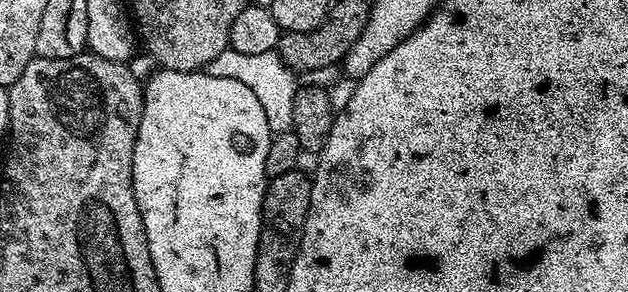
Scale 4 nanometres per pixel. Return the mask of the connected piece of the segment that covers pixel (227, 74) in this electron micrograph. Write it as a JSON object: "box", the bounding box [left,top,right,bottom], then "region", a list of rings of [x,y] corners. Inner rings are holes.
{"box":[204,50,299,135],"region":[[[224,50],[205,65],[204,73],[219,76],[223,80],[239,80],[239,84],[247,84],[252,94],[263,104],[263,112],[267,112],[270,135],[282,134],[293,128],[295,112],[295,92],[299,89],[298,75],[281,59],[276,52],[258,52],[246,55],[244,52]]]}

